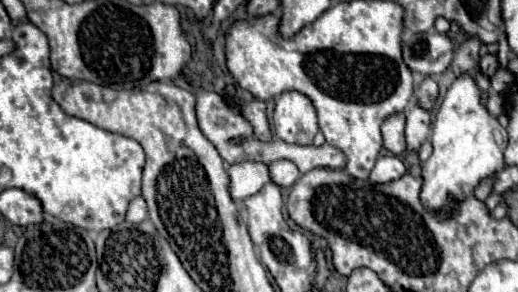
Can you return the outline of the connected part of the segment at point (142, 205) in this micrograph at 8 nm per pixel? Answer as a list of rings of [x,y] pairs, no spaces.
[[[142,197],[132,199],[132,203],[128,205],[128,213],[126,213],[126,221],[130,223],[140,223],[148,219],[148,209],[146,209],[146,201]]]

